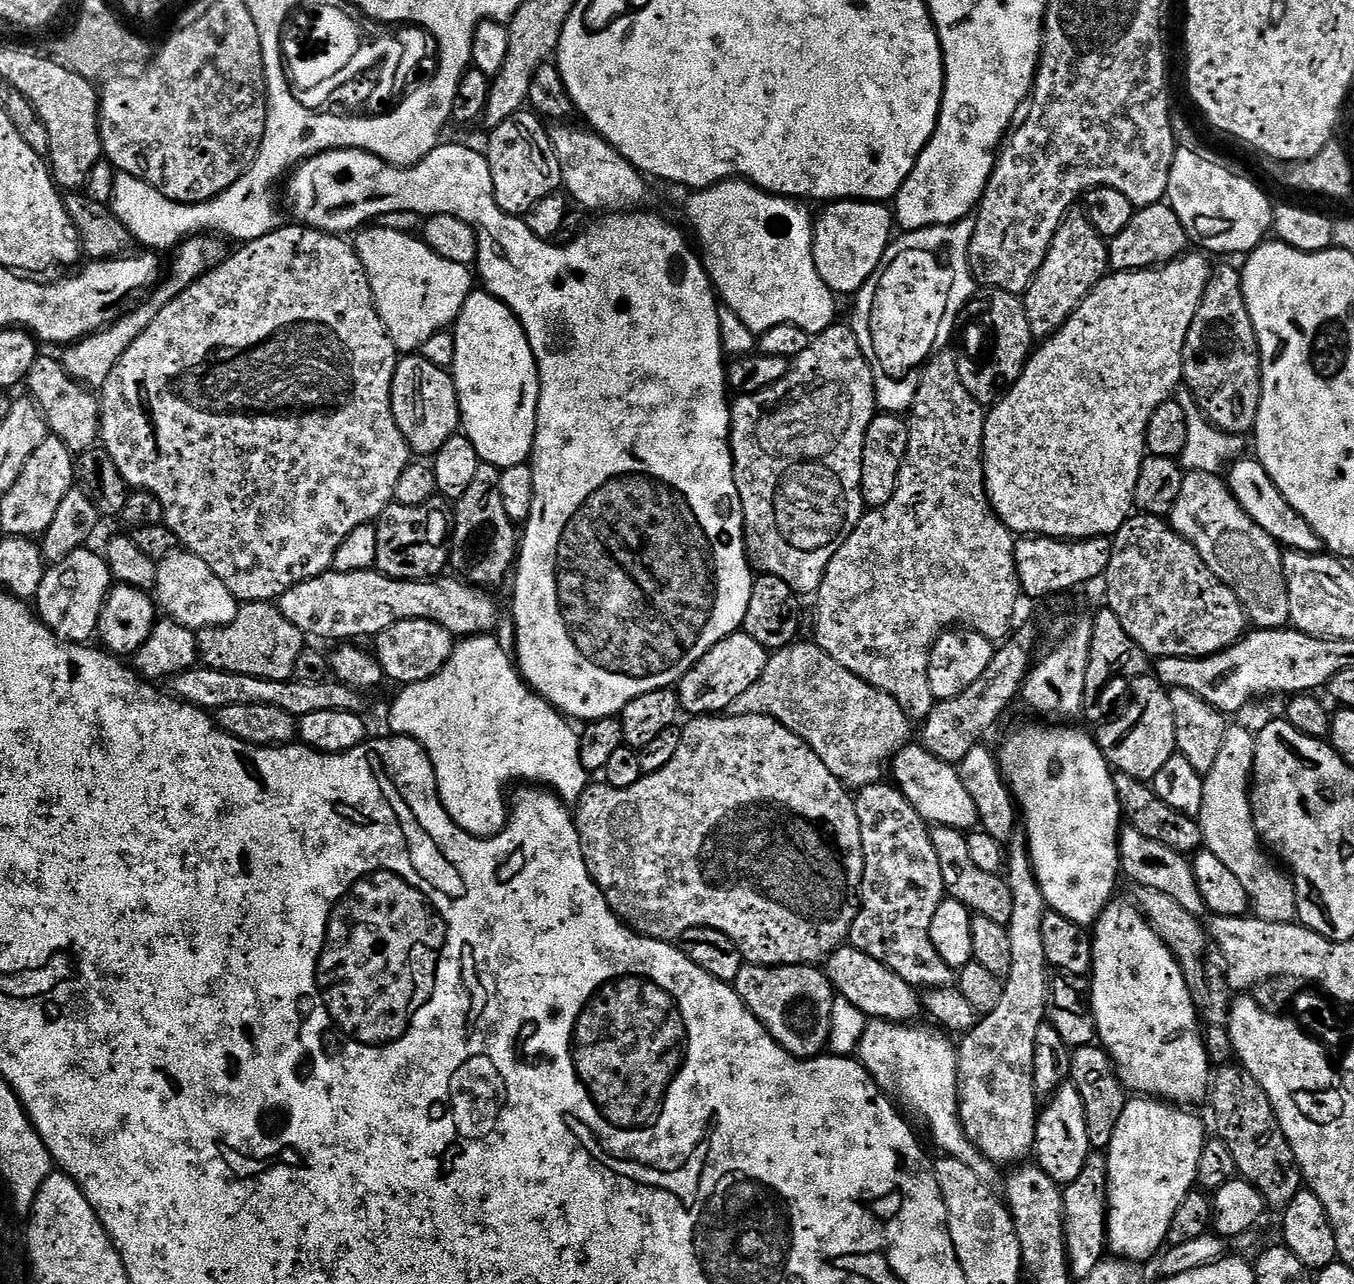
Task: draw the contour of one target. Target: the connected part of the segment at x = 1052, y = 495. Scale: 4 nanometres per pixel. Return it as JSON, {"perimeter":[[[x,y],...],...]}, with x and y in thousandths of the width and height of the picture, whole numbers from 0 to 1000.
{"perimeter":[[[874,198],[859,207],[850,208],[846,211],[822,211],[816,215],[798,235],[796,241],[793,241],[791,248],[759,278],[759,284],[756,286],[750,300],[737,314],[732,315],[731,320],[727,325],[727,378],[736,403],[751,418],[778,417],[779,421],[821,419],[826,412],[830,410],[834,402],[837,401],[838,379],[840,379],[840,366],[846,354],[846,346],[850,324],[872,301],[874,295],[876,263],[892,223],[893,200],[889,198],[879,199]]]}

